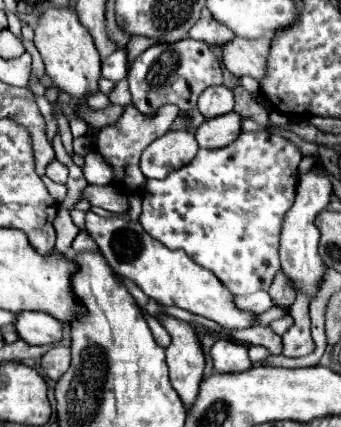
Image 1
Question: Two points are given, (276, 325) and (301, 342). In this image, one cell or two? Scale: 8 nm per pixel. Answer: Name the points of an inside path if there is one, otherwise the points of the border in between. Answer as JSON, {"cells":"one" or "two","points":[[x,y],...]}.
{"cells":"two","points":[[282,336],[292,327],[292,324],[294,324],[294,319],[288,313]]}

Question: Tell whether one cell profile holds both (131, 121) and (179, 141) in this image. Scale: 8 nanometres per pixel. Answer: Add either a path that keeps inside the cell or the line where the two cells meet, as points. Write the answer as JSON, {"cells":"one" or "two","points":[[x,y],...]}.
{"cells":"two","points":[[146,180],[139,167],[142,152],[154,140],[157,140],[170,130]]}

